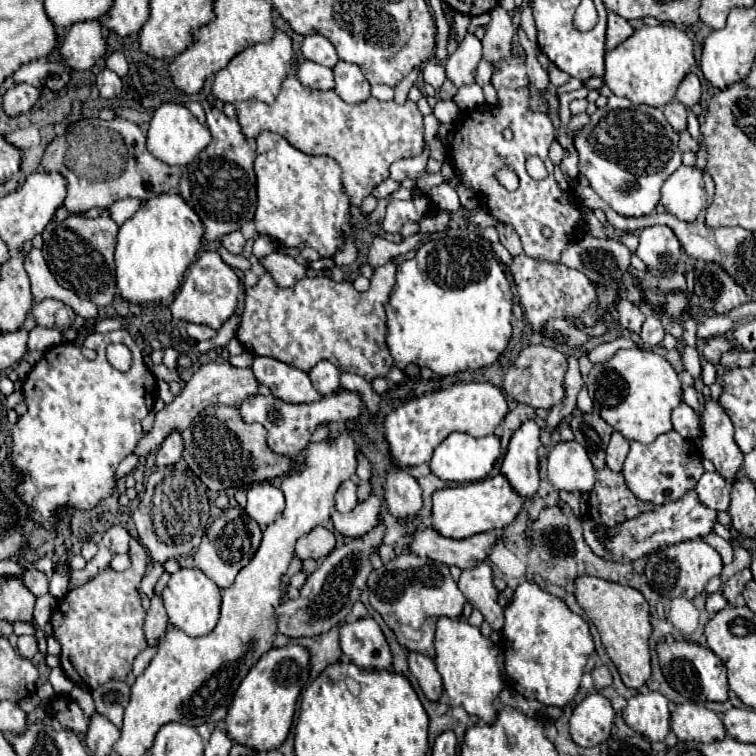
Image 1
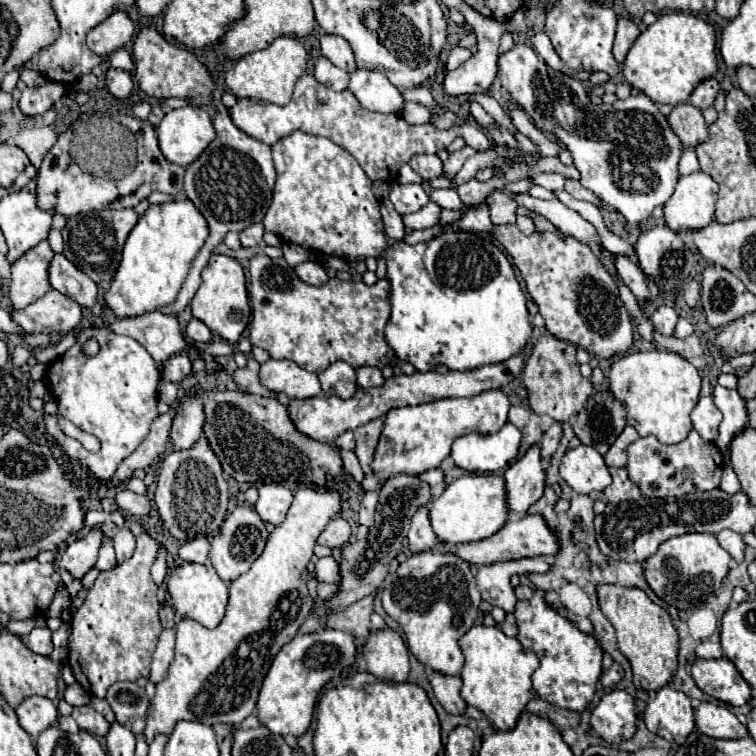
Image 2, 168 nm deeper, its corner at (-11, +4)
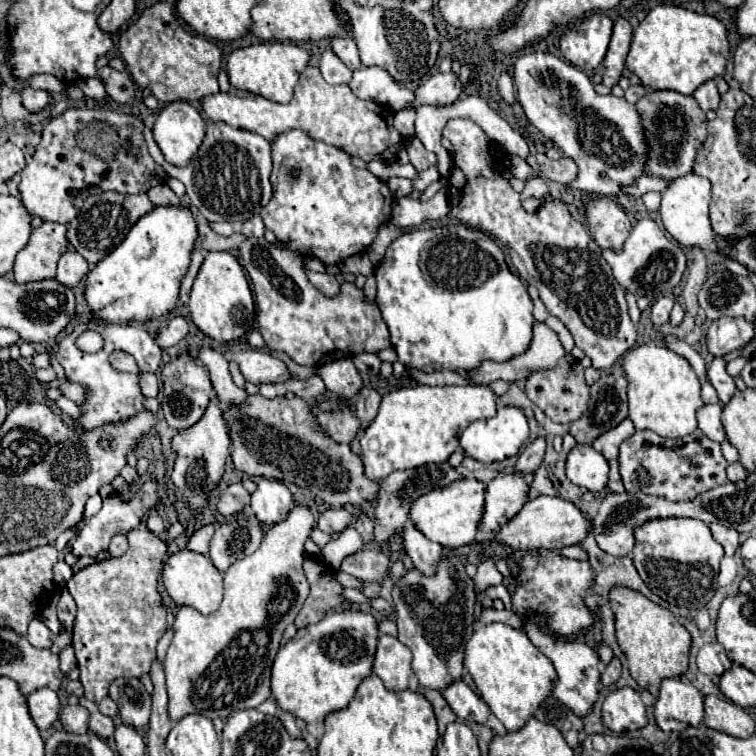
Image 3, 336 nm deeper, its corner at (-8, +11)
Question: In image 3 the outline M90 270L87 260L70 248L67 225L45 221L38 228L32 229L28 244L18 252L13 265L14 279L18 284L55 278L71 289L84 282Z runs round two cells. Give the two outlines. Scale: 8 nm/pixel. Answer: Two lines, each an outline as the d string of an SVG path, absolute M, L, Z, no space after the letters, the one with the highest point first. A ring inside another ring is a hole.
M43 221L32 229L28 244L16 255L13 265L16 283L55 278L58 261L70 249L67 225Z
M70 249L58 261L55 279L60 284L73 289L79 283L84 282L90 270L87 260L75 250Z

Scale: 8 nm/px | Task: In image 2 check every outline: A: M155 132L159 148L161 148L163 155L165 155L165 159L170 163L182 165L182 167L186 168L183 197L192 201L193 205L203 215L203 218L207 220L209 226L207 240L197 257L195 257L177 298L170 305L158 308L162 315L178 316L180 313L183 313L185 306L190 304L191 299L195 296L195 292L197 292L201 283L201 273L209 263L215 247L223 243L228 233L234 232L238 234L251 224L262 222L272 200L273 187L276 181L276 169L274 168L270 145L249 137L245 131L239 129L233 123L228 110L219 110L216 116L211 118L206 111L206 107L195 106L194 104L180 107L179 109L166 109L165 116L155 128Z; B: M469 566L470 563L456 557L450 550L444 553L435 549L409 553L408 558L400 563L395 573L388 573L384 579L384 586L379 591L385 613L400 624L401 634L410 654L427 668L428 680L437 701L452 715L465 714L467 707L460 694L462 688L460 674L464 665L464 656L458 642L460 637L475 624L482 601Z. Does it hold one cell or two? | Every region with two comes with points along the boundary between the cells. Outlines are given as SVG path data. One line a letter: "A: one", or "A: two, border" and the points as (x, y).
A: two, border (212, 118), (211, 122), (215, 131), (215, 137), (186, 168)
B: two, border (427, 669), (443, 673), (459, 676)

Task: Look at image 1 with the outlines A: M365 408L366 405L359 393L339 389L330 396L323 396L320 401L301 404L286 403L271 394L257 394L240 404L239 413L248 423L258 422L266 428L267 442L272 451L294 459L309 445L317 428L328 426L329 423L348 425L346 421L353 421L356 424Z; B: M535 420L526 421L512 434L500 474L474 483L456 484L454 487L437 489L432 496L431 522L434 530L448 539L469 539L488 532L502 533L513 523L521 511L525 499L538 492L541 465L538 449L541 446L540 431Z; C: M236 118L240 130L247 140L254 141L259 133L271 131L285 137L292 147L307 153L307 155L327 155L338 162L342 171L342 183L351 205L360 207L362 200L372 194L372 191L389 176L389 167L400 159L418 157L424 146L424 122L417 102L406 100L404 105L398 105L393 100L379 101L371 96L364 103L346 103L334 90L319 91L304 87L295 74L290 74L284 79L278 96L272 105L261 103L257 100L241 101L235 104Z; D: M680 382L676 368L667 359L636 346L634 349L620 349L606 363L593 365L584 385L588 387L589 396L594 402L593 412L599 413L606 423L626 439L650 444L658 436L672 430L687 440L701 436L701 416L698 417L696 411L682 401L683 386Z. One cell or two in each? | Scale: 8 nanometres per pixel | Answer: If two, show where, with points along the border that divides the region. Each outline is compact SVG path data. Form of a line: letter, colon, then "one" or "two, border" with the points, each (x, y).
A: one
B: two, border (500, 474), (518, 494), (525, 498)
C: one
D: two, border (682, 401), (670, 414), (673, 429)

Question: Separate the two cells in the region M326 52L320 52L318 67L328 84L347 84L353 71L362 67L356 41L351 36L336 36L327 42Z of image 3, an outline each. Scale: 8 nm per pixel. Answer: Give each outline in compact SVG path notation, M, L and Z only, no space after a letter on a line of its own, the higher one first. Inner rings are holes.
M336 36L331 38L328 40L327 46L346 64L348 69L354 71L362 67L358 46L351 36Z
M326 47L326 52L320 52L318 59L318 67L322 73L322 77L328 84L341 85L347 84L353 76L353 70L346 67L346 64L334 54L331 48Z

